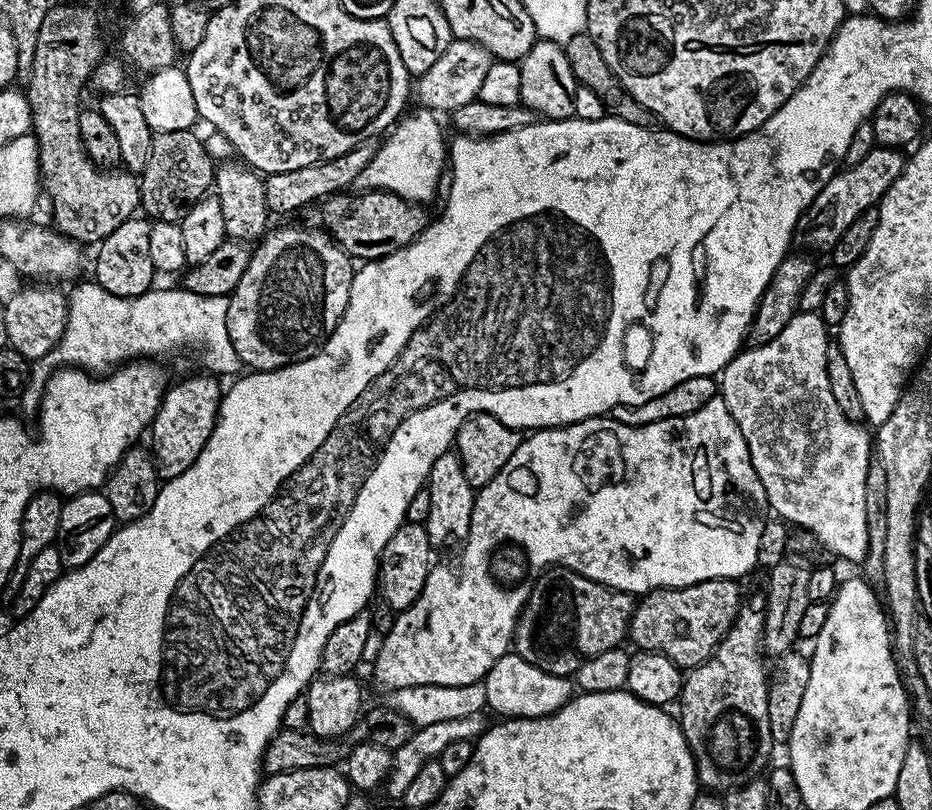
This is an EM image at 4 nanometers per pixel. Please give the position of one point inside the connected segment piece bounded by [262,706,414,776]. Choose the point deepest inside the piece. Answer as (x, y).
(289, 750)

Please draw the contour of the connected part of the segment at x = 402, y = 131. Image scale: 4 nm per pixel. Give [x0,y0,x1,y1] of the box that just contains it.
[354,106,448,204]

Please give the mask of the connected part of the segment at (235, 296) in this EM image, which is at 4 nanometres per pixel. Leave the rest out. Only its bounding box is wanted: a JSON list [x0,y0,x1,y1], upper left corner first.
[227,228,354,372]

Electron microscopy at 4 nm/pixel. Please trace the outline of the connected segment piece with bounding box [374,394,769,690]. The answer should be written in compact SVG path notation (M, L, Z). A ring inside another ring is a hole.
M715 396L702 406L702 410L694 410L694 414L686 414L678 418L666 418L662 422L649 424L623 424L607 415L592 416L588 420L579 420L576 424L566 424L562 428L542 428L525 435L521 439L518 450L510 454L510 462L502 466L502 470L484 488L476 492L474 510L468 527L468 537L462 541L459 549L460 557L456 564L437 563L426 578L426 586L422 594L404 612L395 617L392 629L384 632L382 650L378 650L378 658L374 665L376 680L387 690L409 688L410 686L466 686L478 684L494 666L498 658L509 655L516 635L516 623L520 620L525 604L532 597L532 588L549 566L569 568L586 578L618 592L647 594L658 588L685 588L707 580L728 579L739 581L756 564L760 556L760 543L764 540L764 512L769 511L766 490L754 470L754 462L750 462L750 450L746 446L746 438L742 438L742 430L738 430L738 422L734 422L734 414L726 410L726 402Z

